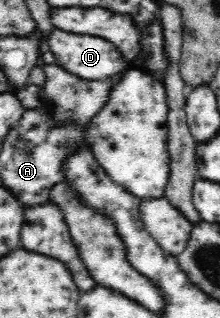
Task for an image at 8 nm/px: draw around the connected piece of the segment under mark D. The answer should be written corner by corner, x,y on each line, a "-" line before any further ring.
54,29
52,35
48,36
45,49
52,52
56,64
83,80
103,80
116,73
124,72
130,66
124,63
122,53
102,37
74,35
74,33
64,33
60,29

